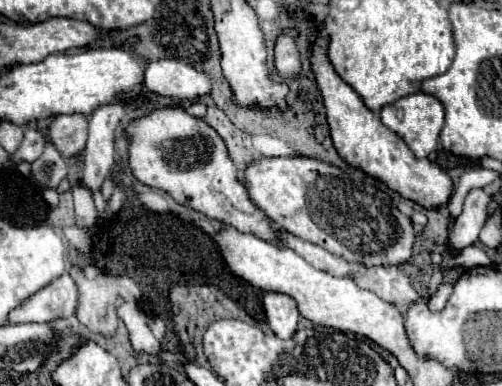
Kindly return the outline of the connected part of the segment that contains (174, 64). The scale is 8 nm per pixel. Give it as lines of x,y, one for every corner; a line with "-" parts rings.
158,59
146,67
146,89
174,101
192,101
212,91
212,77
182,61

